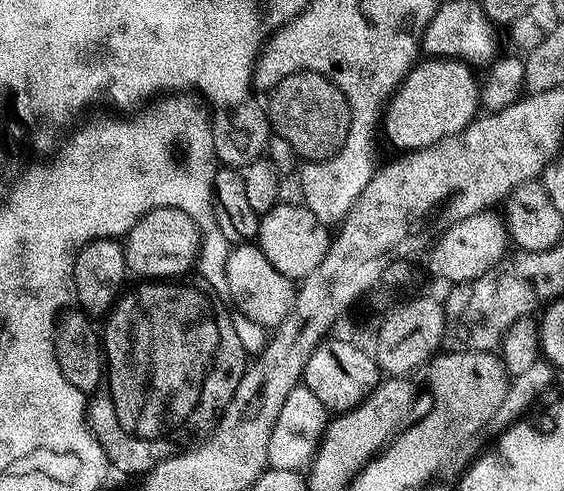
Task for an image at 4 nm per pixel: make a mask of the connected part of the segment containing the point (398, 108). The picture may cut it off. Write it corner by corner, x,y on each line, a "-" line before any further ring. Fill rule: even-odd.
432,57
413,66
407,78
393,94
382,115
382,131
401,152
417,151
426,145
434,145
462,129
477,118
481,110
478,79
472,76
468,65
447,67
445,60

